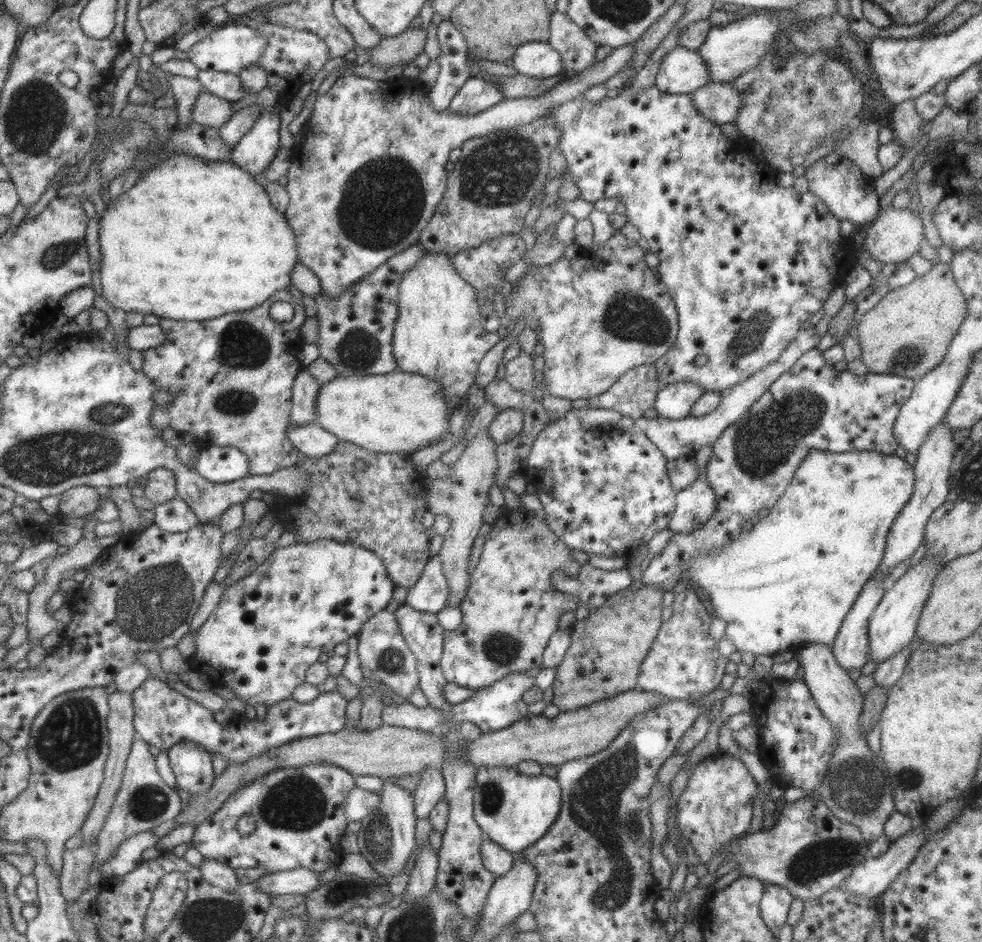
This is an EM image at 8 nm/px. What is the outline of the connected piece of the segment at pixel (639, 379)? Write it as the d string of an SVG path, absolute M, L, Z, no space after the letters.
M643 364L634 366L631 370L624 372L605 392L589 397L587 404L593 408L615 411L639 422L643 412L652 407L658 390L655 368L649 364Z

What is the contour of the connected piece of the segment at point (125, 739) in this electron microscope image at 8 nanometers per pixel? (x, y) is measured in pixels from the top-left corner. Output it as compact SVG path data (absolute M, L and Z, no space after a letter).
M115 690L113 693L108 694L108 713L106 716L108 755L103 765L103 780L101 780L92 807L89 809L85 820L78 830L82 840L86 840L86 838L90 838L90 836L94 836L94 834L96 835L101 830L113 806L115 795L121 783L121 777L123 777L123 768L125 768L126 758L128 757L130 746L132 745L132 738L136 736L134 726L132 725L133 709L131 701L132 698L129 692L117 692Z

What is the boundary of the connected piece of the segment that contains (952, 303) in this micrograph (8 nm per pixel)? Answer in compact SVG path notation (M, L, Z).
M944 263L933 264L923 276L916 276L901 288L893 288L856 320L856 338L860 346L860 359L868 372L898 374L910 379L919 379L933 370L947 354L947 349L955 336L961 321L966 317L965 297L955 286L949 266Z

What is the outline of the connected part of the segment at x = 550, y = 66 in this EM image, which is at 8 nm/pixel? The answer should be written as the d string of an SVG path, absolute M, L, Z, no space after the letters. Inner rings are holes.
M527 42L517 46L512 56L515 73L545 79L561 72L561 57L543 42Z

